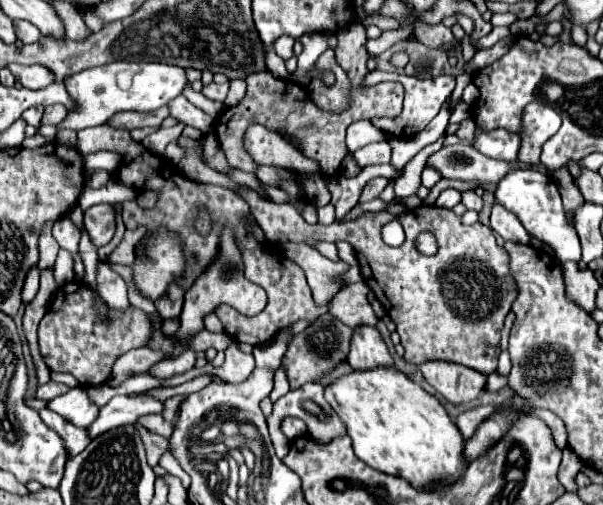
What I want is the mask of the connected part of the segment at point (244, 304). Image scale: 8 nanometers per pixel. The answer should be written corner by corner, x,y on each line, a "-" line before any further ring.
223,229
221,235
221,243
219,243
219,253
217,257
211,261
211,265
207,265
207,269
193,281
193,285
185,291
185,305
183,305
183,313
179,317
179,329
173,335
173,343
175,349
171,353
171,357
181,355
187,349
187,343
199,333
203,331
203,319
205,315
213,313
219,305
231,305
235,307
239,313
243,315
257,315
263,311
263,307
267,305
267,295
259,285
253,285
251,281
245,279
243,275
243,255
241,249
235,243
235,233
233,229

